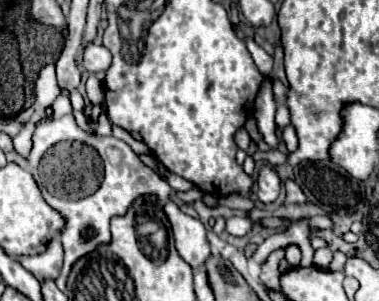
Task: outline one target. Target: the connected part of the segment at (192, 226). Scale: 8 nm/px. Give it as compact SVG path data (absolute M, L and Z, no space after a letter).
M168 201L164 205L164 213L170 219L174 239L176 239L176 249L180 257L190 265L190 267L200 267L206 263L210 257L210 245L204 235L204 225L200 219L194 219L186 213L182 213L176 203Z

